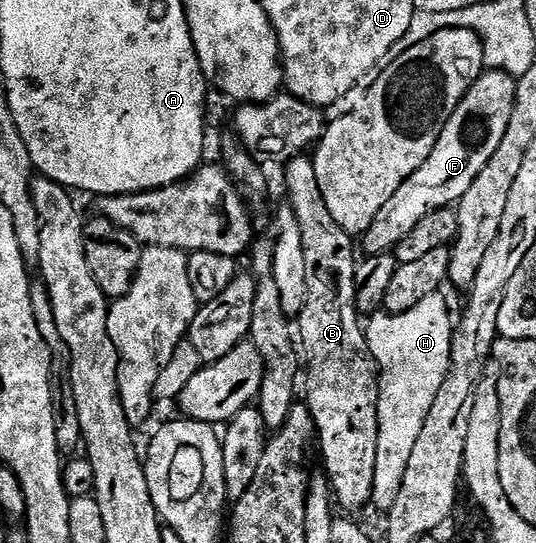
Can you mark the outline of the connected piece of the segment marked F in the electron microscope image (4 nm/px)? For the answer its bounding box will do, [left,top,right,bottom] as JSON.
[361,70,516,256]

